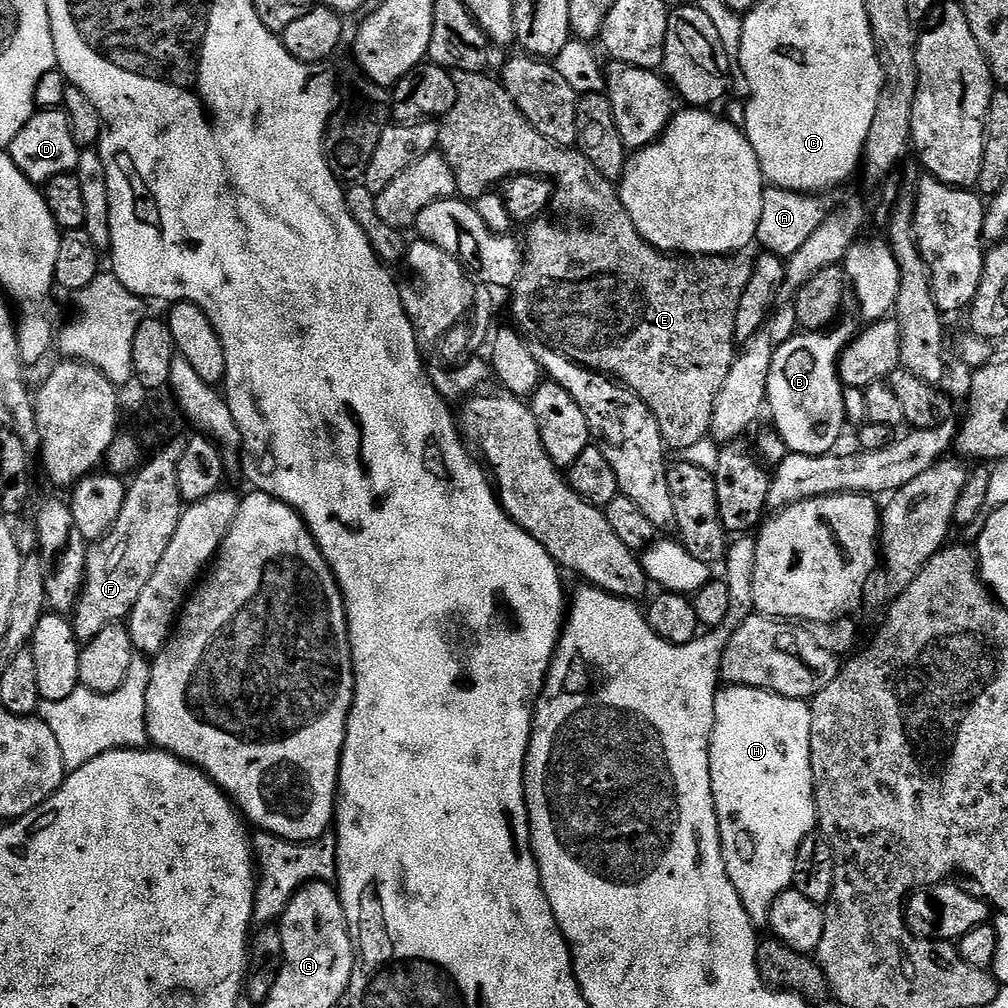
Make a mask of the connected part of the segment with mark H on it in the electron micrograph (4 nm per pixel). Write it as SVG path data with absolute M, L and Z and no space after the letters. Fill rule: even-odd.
M724 686L714 702L714 730L710 746L710 782L720 827L720 845L724 851L726 874L746 906L752 923L768 924L772 903L792 888L794 858L798 846L817 827L816 799L810 766L811 707L805 701L791 700L766 690Z

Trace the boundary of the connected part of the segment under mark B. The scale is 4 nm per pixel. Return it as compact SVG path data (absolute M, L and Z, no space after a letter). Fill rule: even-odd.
M835 328L801 331L773 351L766 408L772 411L775 432L784 440L788 452L827 456L846 429L844 388L838 365L840 354L848 345L850 332Z

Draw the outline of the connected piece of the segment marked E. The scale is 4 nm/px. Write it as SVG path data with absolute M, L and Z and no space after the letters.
M454 72L452 77L456 83L456 101L452 109L439 121L440 140L438 151L440 155L446 158L450 170L454 174L457 193L463 199L474 202L497 182L505 180L507 176L529 172L535 176L543 176L544 179L551 180L554 189L552 204L562 215L577 216L578 219L584 220L584 224L551 224L548 218L541 218L527 229L527 232L529 231L528 244L526 240L522 248L520 276L517 277L516 283L510 292L510 295L512 295L512 316L517 320L515 323L518 325L519 331L533 341L540 340L536 342L560 352L563 356L570 358L574 363L580 364L584 368L592 368L596 372L602 372L615 378L625 388L635 392L654 414L654 418L664 435L665 445L669 449L685 450L694 446L695 443L702 442L712 430L712 411L714 410L714 402L718 398L718 390L722 390L722 382L726 382L726 374L730 374L730 366L736 361L738 355L738 341L736 339L738 302L742 298L742 290L746 290L746 282L750 280L751 263L747 259L744 261L745 257L740 254L731 256L686 256L659 252L657 248L650 246L638 234L630 214L624 209L624 203L620 200L617 185L611 180L602 178L602 174L598 174L598 170L594 170L590 158L583 156L579 148L575 146L559 148L554 142L542 138L542 134L538 134L538 130L534 130L534 126L530 126L530 122L518 110L518 106L514 106L514 98L510 98L510 94L506 94L506 90L499 79L492 77L491 80L488 74L484 72Z

